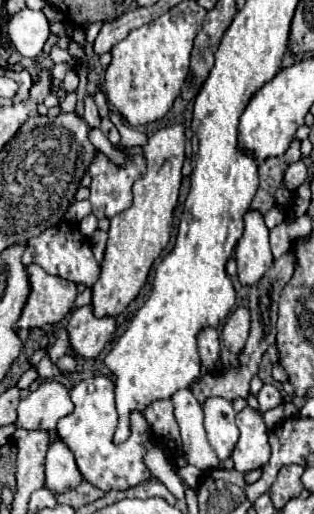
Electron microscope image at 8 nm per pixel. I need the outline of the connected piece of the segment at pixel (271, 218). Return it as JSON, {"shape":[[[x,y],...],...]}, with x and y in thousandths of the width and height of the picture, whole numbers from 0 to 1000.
{"shape":[[[869,403],[869,407],[863,407],[838,426],[844,426],[850,446],[869,446],[869,442],[882,442],[889,434],[908,430],[908,414],[901,414],[889,403]]]}

